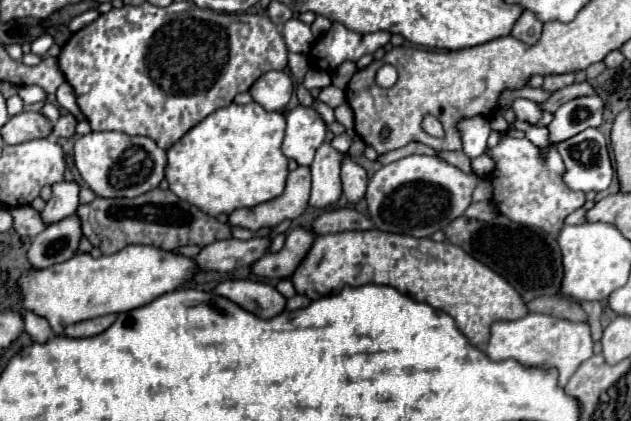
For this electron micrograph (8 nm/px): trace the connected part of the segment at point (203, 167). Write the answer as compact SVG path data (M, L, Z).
M256 102L244 106L230 104L226 108L212 112L166 152L168 154L166 180L170 184L170 190L178 198L192 202L210 216L230 214L236 208L252 208L256 204L278 198L284 192L284 182L288 176L288 158L280 150L284 126L286 126L284 116L280 112L266 112Z

